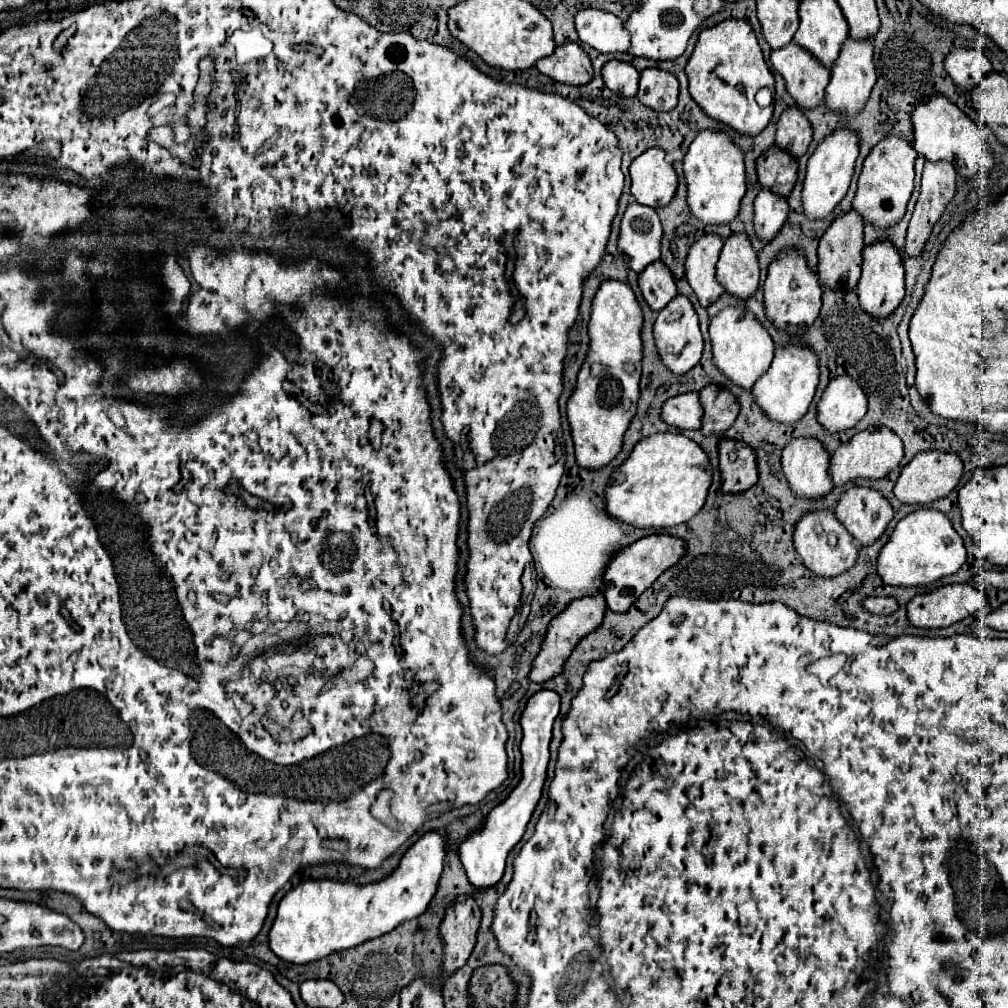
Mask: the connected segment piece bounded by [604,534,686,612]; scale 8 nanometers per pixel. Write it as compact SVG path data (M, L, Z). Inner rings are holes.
M652 534L652 536L640 538L638 542L630 544L628 548L620 550L610 560L610 564L608 564L610 568L606 568L606 572L604 572L606 606L614 612L626 612L642 596L642 592L656 582L656 578L660 574L664 574L668 568L678 564L678 560L682 558L684 552L686 552L686 542L682 542L680 538L668 536L668 534Z

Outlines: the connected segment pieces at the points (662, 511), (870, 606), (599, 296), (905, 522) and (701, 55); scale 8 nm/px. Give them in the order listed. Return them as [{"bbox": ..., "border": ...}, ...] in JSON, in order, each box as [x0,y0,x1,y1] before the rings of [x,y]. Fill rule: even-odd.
[{"bbox":[606,432,712,528],"border":[[[676,432],[654,434],[642,444],[636,444],[630,458],[612,474],[612,482],[606,488],[606,510],[612,518],[628,522],[638,528],[670,528],[688,522],[706,502],[708,488],[712,484],[712,468],[708,454],[690,438]]]},{"bbox":[864,596,898,614],"border":[[[878,596],[864,600],[864,608],[872,614],[892,614],[898,610],[898,600],[892,596]]]},{"bbox":[568,280,644,470],"border":[[[606,280],[592,300],[592,316],[588,324],[590,350],[578,374],[576,390],[568,400],[568,422],[576,448],[576,462],[586,470],[608,466],[622,450],[624,432],[634,418],[640,400],[642,324],[644,316],[632,288],[618,280]],[[626,364],[634,364],[636,370],[626,374]]]},{"bbox":[876,508,964,586],"border":[[[920,508],[916,512],[910,512],[896,524],[890,540],[882,546],[878,554],[876,572],[886,584],[892,586],[920,586],[954,574],[964,562],[964,540],[952,528],[952,522],[934,508]]]},{"bbox":[686,18,774,136],"border":[[[728,18],[712,28],[702,30],[688,60],[686,74],[692,98],[710,118],[724,122],[748,136],[756,136],[768,126],[772,118],[772,106],[758,106],[754,96],[764,86],[774,88],[774,76],[768,70],[756,34],[746,20]]]}]

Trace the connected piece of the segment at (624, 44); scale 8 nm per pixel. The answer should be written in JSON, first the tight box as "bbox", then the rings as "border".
{"bbox":[576,10,630,52],"border":[[[580,10],[576,14],[576,30],[580,40],[598,52],[626,52],[630,48],[630,34],[610,12]]]}

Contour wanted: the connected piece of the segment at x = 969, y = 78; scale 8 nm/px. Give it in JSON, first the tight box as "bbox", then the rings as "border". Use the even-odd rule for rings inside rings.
{"bbox":[946,48,990,90],"border":[[[956,48],[946,56],[946,72],[964,90],[972,90],[990,74],[990,60],[974,48]]]}

